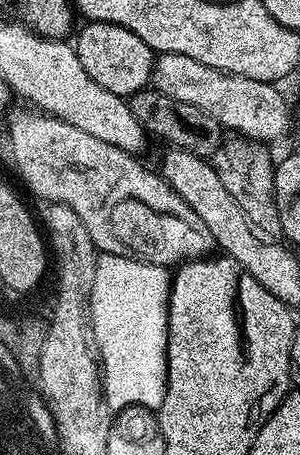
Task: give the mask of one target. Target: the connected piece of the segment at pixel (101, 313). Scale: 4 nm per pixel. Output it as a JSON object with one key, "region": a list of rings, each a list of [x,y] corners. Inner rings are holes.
{"region":[[[99,253],[96,264],[96,280],[90,297],[90,323],[94,325],[96,344],[102,349],[104,360],[103,389],[111,412],[125,406],[146,406],[157,411],[166,391],[166,349],[168,348],[168,308],[170,307],[170,283],[172,274],[165,265],[137,262],[115,254]]]}

